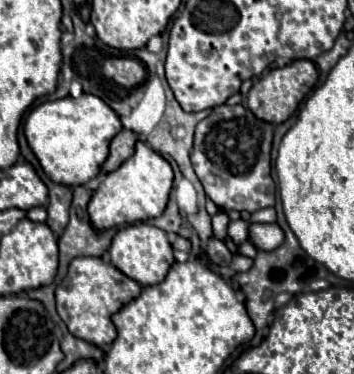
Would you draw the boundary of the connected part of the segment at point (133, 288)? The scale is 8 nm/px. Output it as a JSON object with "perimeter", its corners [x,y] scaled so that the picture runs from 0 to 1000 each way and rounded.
{"perimeter":[[[218,687],[201,698],[184,746],[155,778],[161,837],[212,901],[240,906],[302,944],[308,922],[331,901],[331,880],[314,858],[314,842],[331,837],[353,810],[381,799],[393,783],[398,762],[387,751],[347,735],[314,703],[297,703],[285,687]]]}

